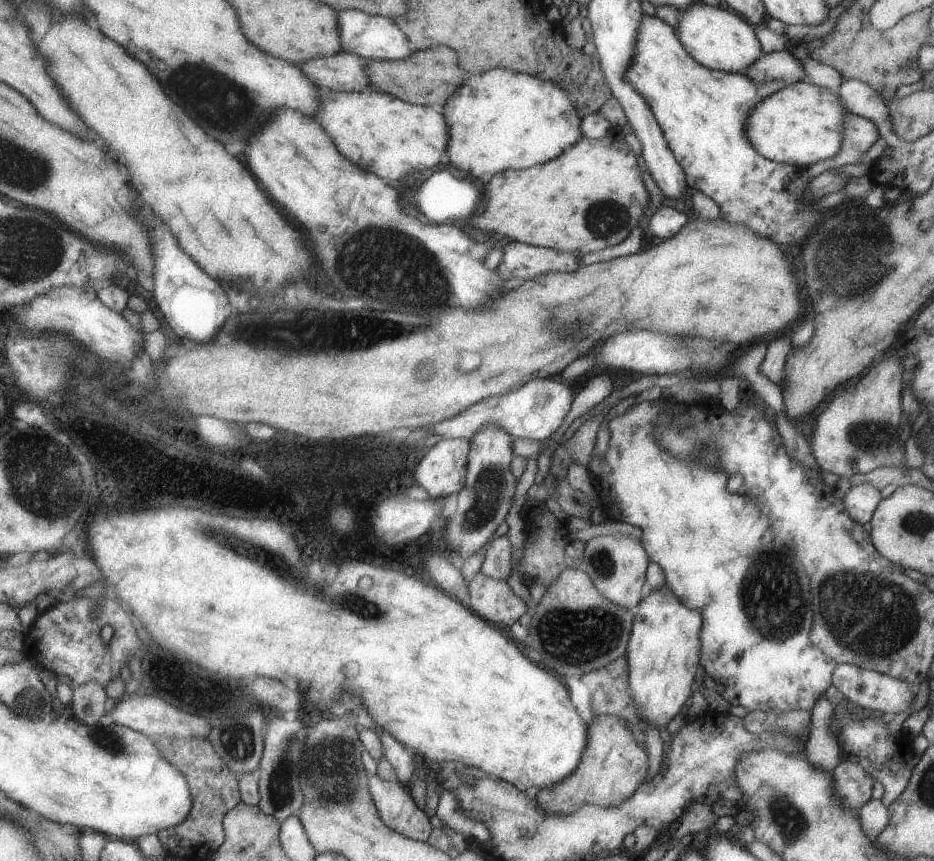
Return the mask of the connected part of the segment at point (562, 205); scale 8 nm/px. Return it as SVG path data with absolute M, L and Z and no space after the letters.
M612 129L603 138L591 139L581 137L579 142L565 150L563 156L547 164L532 166L530 169L509 169L495 174L493 180L485 186L487 200L483 200L481 214L473 216L473 224L483 232L505 234L511 240L527 242L533 246L545 246L561 252L587 254L607 247L618 245L625 240L633 228L639 224L639 216L648 205L647 191L643 187L637 158L623 142L620 130Z

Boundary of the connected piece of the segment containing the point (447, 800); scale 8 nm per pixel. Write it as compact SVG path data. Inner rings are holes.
M451 791L442 792L437 807L437 816L453 832L459 832L481 843L491 840L492 834L489 827L473 817L467 817L460 810L457 797Z

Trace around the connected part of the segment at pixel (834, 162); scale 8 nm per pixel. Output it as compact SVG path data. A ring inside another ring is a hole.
M845 113L842 118L842 137L839 150L833 156L808 164L802 169L805 179L822 172L839 168L844 164L855 164L878 138L877 127L872 120Z

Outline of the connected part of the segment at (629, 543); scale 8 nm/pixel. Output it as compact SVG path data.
M621 535L592 537L584 545L581 570L608 601L621 608L634 611L642 600L642 588L646 581L646 566L649 557L643 550L639 538Z

